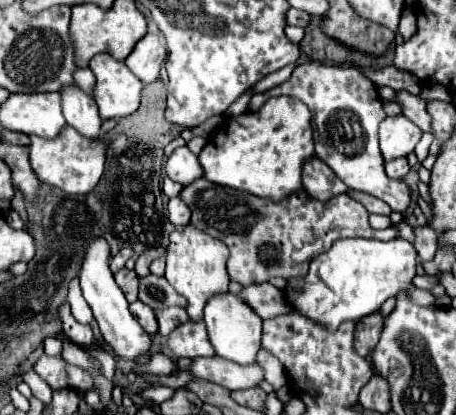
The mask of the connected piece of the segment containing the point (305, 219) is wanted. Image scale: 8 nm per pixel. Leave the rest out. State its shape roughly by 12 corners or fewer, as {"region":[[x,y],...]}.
{"region":[[206,177],[186,185],[192,225],[230,249],[240,285],[302,277],[294,255],[338,239],[390,241],[348,195],[268,203]]}

